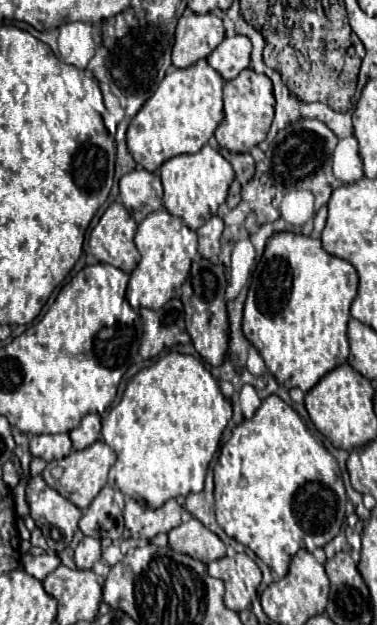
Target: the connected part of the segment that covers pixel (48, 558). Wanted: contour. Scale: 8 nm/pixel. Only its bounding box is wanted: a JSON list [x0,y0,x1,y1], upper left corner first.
[21,553,61,581]

